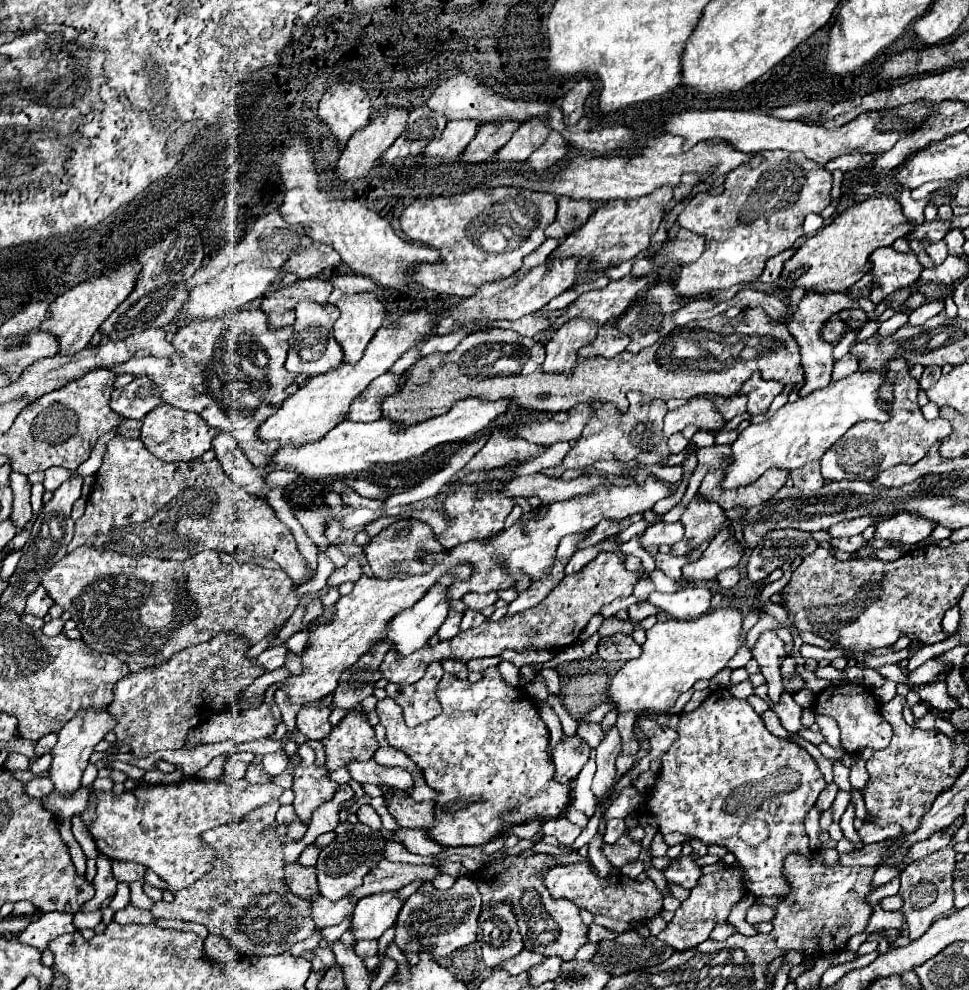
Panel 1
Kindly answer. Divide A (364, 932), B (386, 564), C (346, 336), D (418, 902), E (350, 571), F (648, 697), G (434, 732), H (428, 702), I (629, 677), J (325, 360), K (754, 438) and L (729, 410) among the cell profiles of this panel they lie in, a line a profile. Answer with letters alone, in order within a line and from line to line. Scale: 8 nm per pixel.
A
B
C
D
E
F I
G
H
J
K
L

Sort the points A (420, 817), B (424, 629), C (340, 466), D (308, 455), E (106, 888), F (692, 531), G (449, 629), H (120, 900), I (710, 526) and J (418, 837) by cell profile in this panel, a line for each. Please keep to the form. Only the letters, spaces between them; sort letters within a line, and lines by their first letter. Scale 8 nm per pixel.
A
B
C D
E
F I
G
H
J

